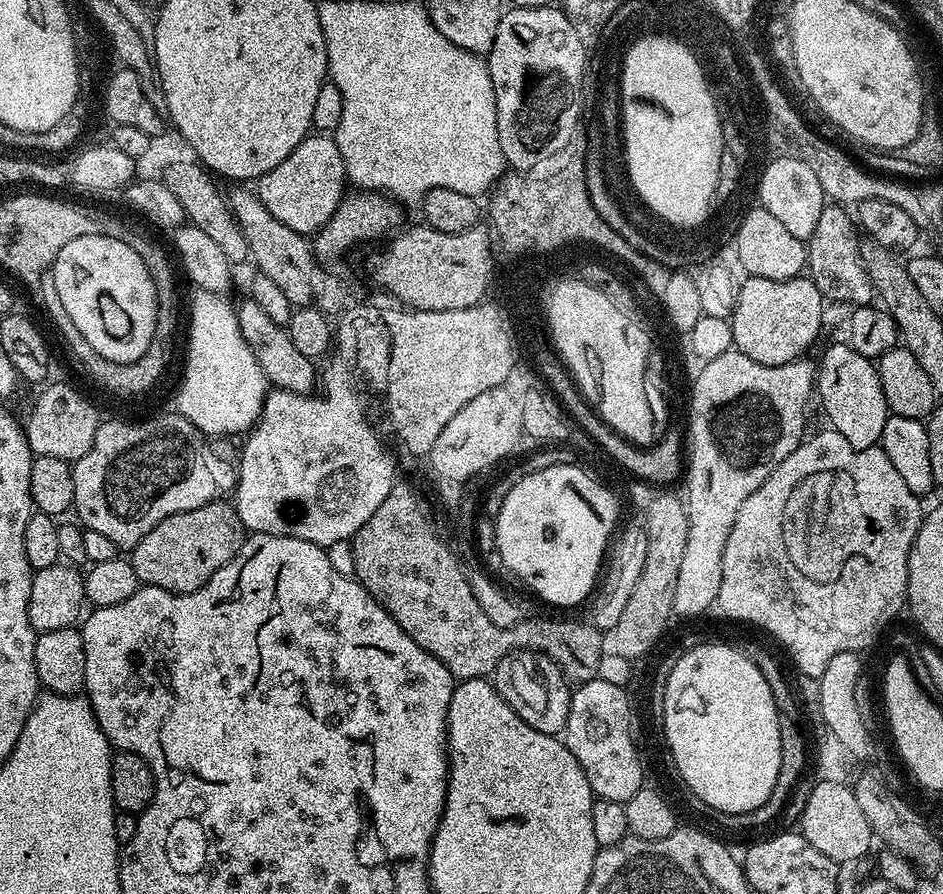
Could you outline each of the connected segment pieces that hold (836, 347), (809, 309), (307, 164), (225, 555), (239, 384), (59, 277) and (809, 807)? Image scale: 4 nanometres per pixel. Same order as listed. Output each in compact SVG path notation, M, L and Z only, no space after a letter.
M847 342L832 344L818 360L818 375L815 391L818 400L824 403L827 422L838 434L842 434L856 448L879 445L882 426L886 426L889 418L886 394L882 394L882 382L873 361L866 359L858 350L854 350Z
M807 275L789 280L748 276L741 279L737 304L730 317L735 351L762 366L782 366L801 359L820 336L826 301Z
M309 134L302 143L294 146L290 154L286 154L286 158L282 158L282 162L278 162L278 166L274 166L274 170L262 174L260 179L255 181L254 191L263 206L283 225L303 234L315 234L332 217L332 211L345 195L344 184L346 185L346 173L342 150L338 150L335 139L328 134Z
M223 499L213 500L206 506L198 506L198 510L186 510L182 514L170 514L146 538L142 538L130 550L130 559L134 566L134 574L138 574L141 585L149 588L161 588L167 592L193 592L201 588L226 562L233 560L246 539L246 529L238 518L235 507Z
M193 291L192 293L192 321L188 324L188 357L184 360L184 377L180 380L180 393L176 396L175 407L178 409L180 415L185 416L191 424L194 425L198 431L203 432L205 437L213 438L212 436L236 436L247 433L255 424L257 418L260 417L260 411L264 405L264 397L270 391L268 380L262 374L262 366L258 366L258 362L254 358L254 354L250 350L250 346L246 346L246 338L242 338L242 330L238 330L238 318L233 305L227 304L225 297L218 293Z
M83 236L66 242L50 267L50 278L56 287L58 298L70 314L70 322L78 330L80 339L113 366L135 365L143 356L149 355L156 338L156 284L150 278L150 270L126 242L105 236Z
M817 779L815 783L800 812L800 835L806 838L806 842L810 842L810 846L814 846L814 850L826 854L826 858L830 858L838 866L862 859L874 845L874 837L861 807L858 806L853 789L839 780Z

